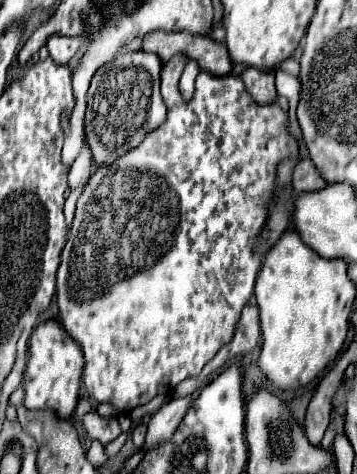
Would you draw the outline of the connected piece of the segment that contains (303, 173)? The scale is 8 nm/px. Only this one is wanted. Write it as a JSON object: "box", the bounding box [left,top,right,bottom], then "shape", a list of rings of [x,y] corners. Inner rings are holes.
{"box":[293,158,327,194],"shape":[[[303,158],[293,172],[293,188],[297,194],[301,192],[309,192],[309,190],[321,190],[323,186],[327,186],[327,182],[319,176],[317,168],[313,166],[311,158]]]}

